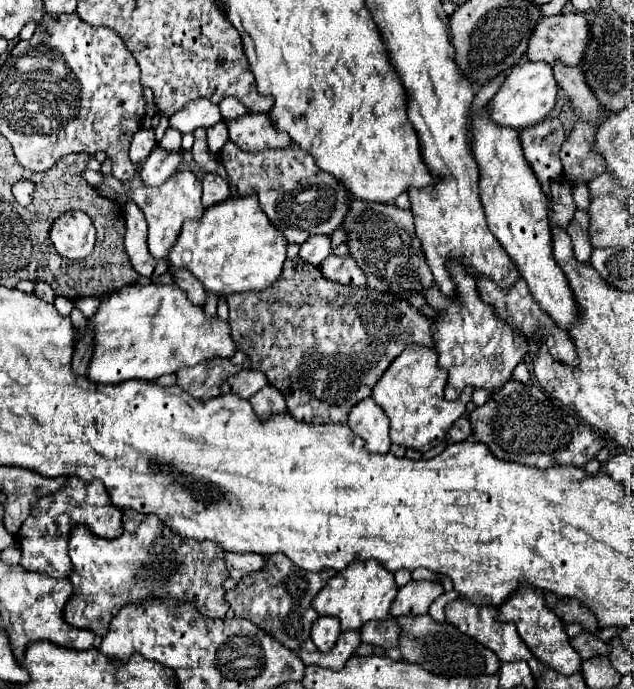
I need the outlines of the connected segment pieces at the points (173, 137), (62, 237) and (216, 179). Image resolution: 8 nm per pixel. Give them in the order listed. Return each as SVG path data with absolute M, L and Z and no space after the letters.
M167 128L165 130L165 136L163 136L163 140L161 140L161 144L159 144L161 148L165 148L165 150L169 150L169 152L173 152L173 150L181 150L181 132L177 130L177 128Z
M67 210L51 226L51 242L67 260L83 260L95 244L95 226L81 210Z
M203 174L203 206L209 208L217 202L223 202L229 198L229 184L219 174Z

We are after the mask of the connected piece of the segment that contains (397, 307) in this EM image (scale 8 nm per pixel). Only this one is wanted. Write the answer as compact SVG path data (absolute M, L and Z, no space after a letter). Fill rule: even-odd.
M289 258L279 282L269 286L269 290L257 294L231 294L227 296L227 302L231 334L239 348L249 356L251 370L263 372L269 384L277 386L283 394L287 410L295 418L311 424L347 422L351 408L359 400L371 396L371 390L381 380L383 372L409 344L433 348L431 320L409 302L369 286L353 288L331 282L323 276L321 268L311 266L301 258ZM313 360L323 360L323 378L301 378Z

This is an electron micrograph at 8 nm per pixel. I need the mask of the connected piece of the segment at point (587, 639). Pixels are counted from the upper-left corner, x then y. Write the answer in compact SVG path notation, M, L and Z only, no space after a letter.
M581 632L579 636L571 638L571 646L579 652L583 660L593 656L609 656L609 644L605 644L603 640L599 640L597 636L589 632Z

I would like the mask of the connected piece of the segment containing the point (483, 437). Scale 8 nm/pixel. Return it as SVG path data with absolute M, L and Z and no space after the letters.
M505 382L497 394L469 414L469 422L473 426L473 438L487 444L497 458L537 468L559 464L583 468L605 446L605 438L599 432L595 434L589 426L577 422L563 404L551 400L533 382Z

